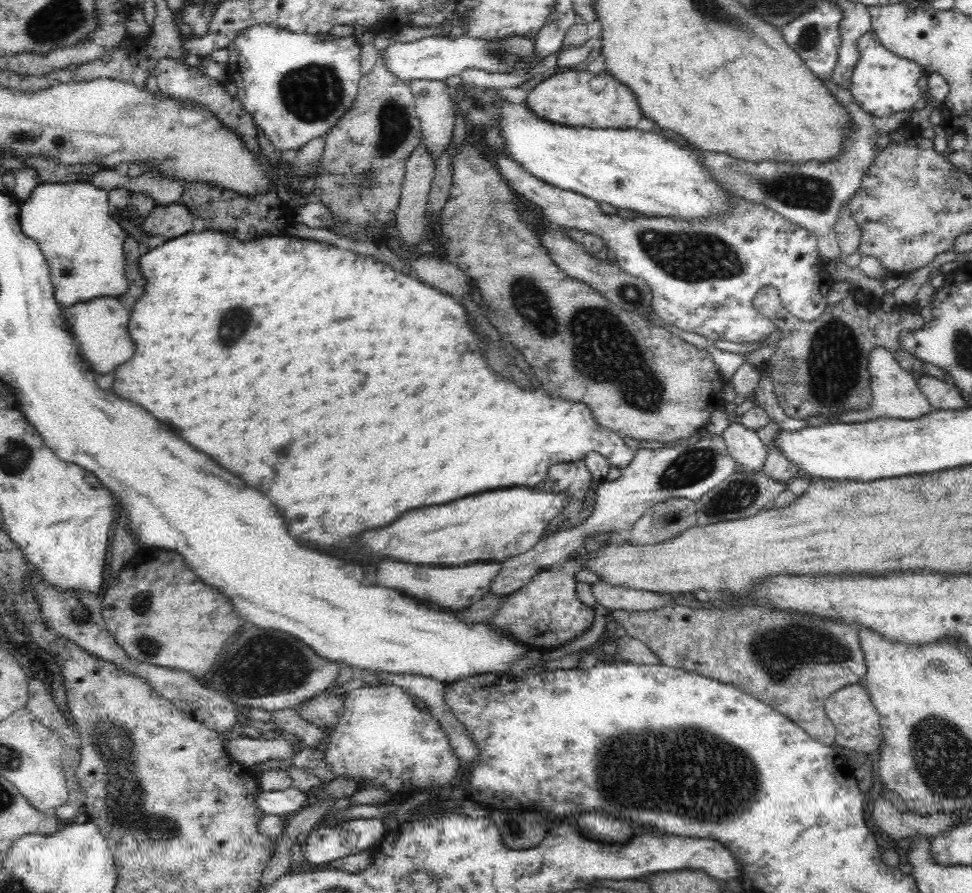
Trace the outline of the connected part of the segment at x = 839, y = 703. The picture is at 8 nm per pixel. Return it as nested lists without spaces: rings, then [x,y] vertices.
[[[862,682],[838,689],[838,692],[834,692],[827,698],[825,709],[831,722],[836,727],[836,744],[840,748],[860,752],[860,754],[870,754],[878,748],[880,740],[884,740],[880,715]]]

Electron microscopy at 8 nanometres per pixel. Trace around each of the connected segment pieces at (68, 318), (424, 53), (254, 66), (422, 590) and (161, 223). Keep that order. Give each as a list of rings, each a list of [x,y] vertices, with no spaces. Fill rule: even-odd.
[[[100,296],[63,307],[63,316],[79,348],[79,353],[96,374],[112,372],[116,366],[130,360],[130,356],[134,354],[134,342],[130,340],[130,334],[128,334],[130,312],[117,297]]]
[[[429,35],[407,43],[392,43],[383,50],[383,62],[392,75],[404,83],[414,80],[445,81],[449,76],[461,76],[464,72],[530,74],[541,65],[542,58],[535,54],[532,37],[512,35],[506,39],[484,40],[470,35],[455,37]]]
[[[254,24],[229,43],[227,47],[229,81],[238,87],[237,97],[244,108],[252,115],[274,142],[276,150],[296,150],[313,138],[325,134],[352,108],[359,91],[361,73],[361,39],[355,33],[338,36],[330,32],[326,34],[310,34],[306,32],[290,32],[276,27],[274,24]]]
[[[382,560],[376,570],[376,582],[384,588],[396,588],[408,596],[414,596],[420,602],[434,604],[438,608],[460,611],[482,600],[490,590],[492,580],[498,576],[501,563],[494,561],[477,561],[470,566],[454,566],[454,568],[434,568],[434,566],[414,566],[402,564],[394,560]]]
[[[173,203],[156,205],[139,225],[150,236],[162,235],[166,240],[172,240],[192,232],[194,219],[185,205]]]

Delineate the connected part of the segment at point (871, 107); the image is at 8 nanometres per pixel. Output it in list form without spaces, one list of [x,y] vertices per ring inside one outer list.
[[[871,29],[857,40],[858,60],[850,76],[851,93],[856,102],[872,116],[890,116],[894,112],[909,110],[921,99],[918,81],[928,75],[917,62],[902,58],[884,48],[878,35]]]

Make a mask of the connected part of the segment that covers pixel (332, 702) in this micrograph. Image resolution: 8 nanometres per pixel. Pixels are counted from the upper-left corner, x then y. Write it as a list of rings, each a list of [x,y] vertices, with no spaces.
[[[342,694],[314,696],[300,706],[300,714],[304,720],[320,726],[320,729],[328,730],[332,722],[337,722],[342,714]]]

